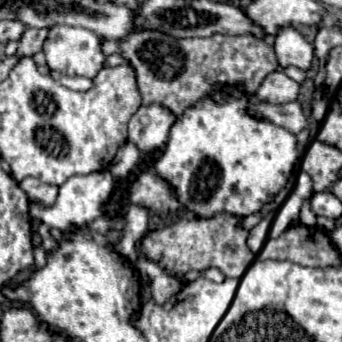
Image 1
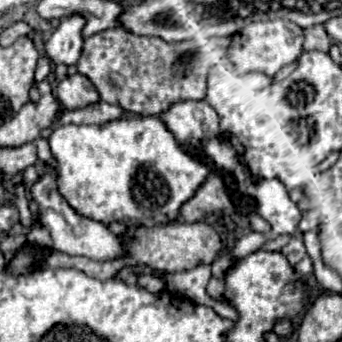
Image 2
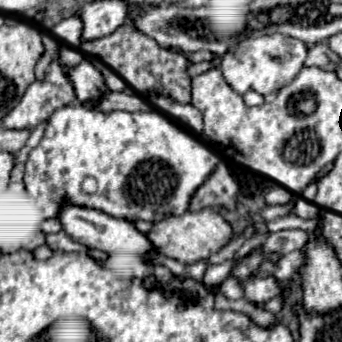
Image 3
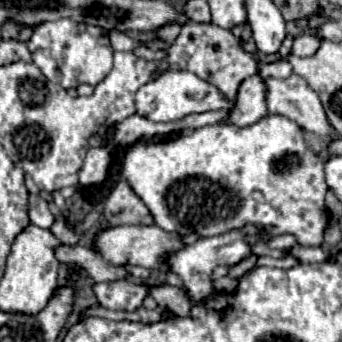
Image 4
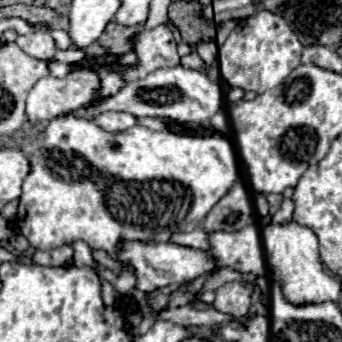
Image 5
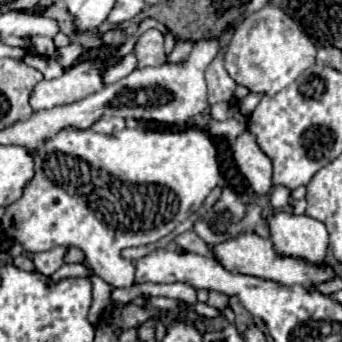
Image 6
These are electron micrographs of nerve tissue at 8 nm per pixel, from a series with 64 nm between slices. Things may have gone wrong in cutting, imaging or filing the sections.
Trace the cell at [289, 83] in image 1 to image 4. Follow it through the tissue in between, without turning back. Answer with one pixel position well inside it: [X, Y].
[250, 108]

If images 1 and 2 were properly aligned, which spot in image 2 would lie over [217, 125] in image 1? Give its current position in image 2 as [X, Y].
[135, 125]

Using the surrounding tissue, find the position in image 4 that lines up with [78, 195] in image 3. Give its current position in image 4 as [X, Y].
[268, 205]

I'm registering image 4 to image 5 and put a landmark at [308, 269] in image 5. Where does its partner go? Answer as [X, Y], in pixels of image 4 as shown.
[21, 268]

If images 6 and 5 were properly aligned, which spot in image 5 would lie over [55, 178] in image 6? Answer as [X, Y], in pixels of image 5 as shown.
[62, 177]

